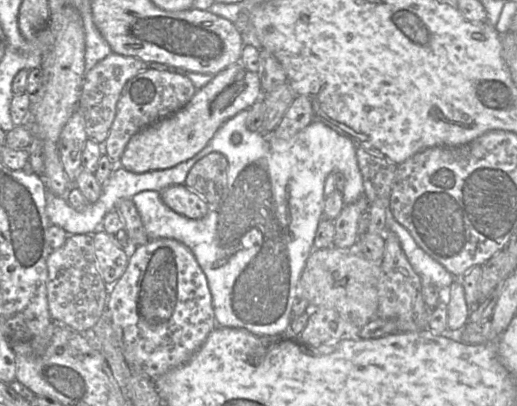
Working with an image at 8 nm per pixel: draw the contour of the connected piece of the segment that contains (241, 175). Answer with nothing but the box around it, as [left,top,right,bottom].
[134,109,364,336]

